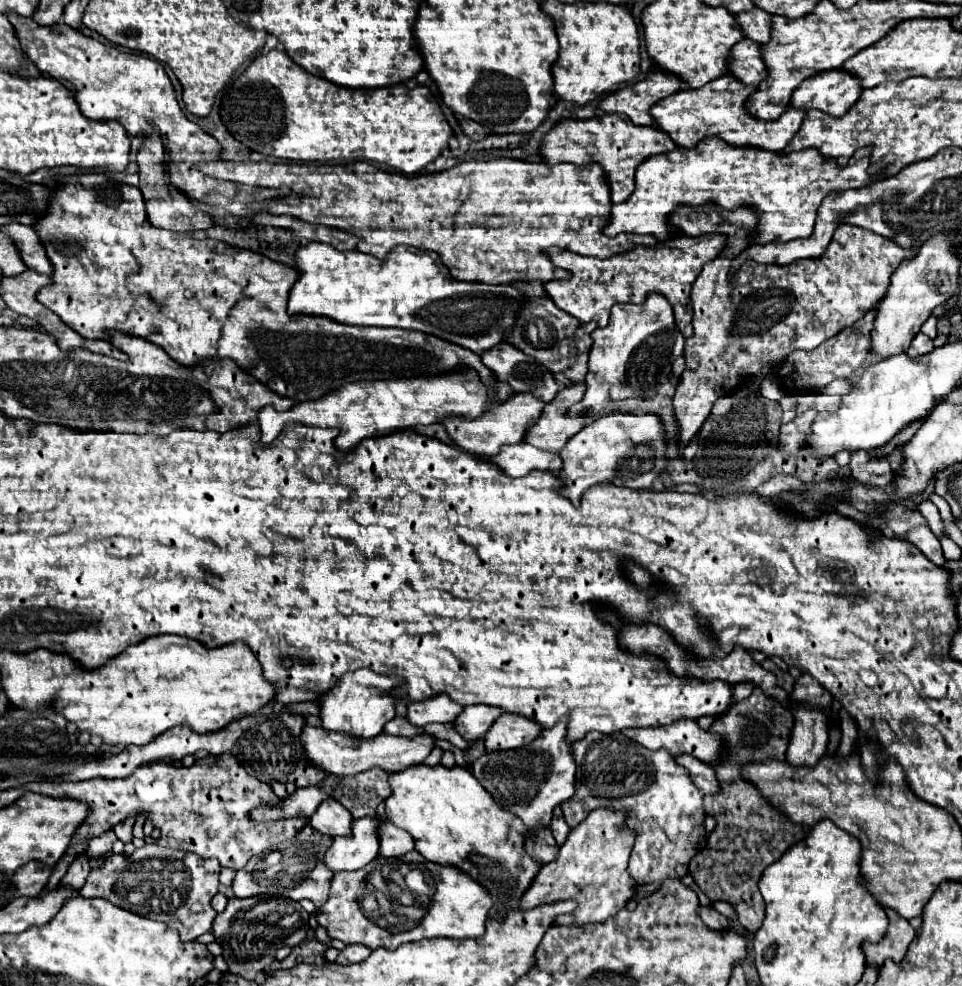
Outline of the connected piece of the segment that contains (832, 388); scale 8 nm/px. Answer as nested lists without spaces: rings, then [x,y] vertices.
[[[832,381],[820,393],[826,393],[826,395],[846,395],[846,393],[850,393],[850,387],[852,385],[848,381]]]

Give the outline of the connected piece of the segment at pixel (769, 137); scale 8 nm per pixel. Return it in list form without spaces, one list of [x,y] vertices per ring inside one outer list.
[[[722,75],[722,77],[706,83],[700,89],[682,89],[674,95],[668,95],[666,99],[662,99],[662,103],[656,103],[650,109],[650,117],[654,119],[656,127],[660,131],[668,133],[670,139],[678,147],[690,149],[692,133],[694,133],[694,137],[696,137],[694,143],[706,135],[716,135],[732,147],[758,147],[758,149],[766,149],[766,151],[782,151],[794,137],[794,131],[798,131],[798,127],[802,125],[806,111],[790,107],[776,121],[754,119],[744,107],[746,99],[754,91],[756,91],[754,87],[744,85],[734,75]]]

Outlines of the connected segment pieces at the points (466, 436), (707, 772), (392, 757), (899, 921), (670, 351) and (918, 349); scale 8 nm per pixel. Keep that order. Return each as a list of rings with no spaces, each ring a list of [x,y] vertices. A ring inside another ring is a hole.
[[[518,393],[510,401],[506,401],[504,405],[498,405],[492,411],[486,411],[478,419],[460,419],[460,417],[452,419],[452,417],[448,417],[442,423],[460,449],[464,449],[472,455],[494,455],[500,451],[502,445],[522,443],[522,435],[526,435],[526,427],[530,427],[530,423],[534,423],[534,419],[538,419],[544,405],[546,403],[542,403],[542,399],[538,399],[534,395]]]
[[[680,755],[676,757],[676,761],[690,769],[690,777],[694,781],[694,785],[704,793],[704,795],[714,795],[714,791],[718,791],[718,779],[714,775],[714,767],[706,767],[706,763],[700,763],[698,759],[690,757],[690,755]]]
[[[308,725],[302,731],[302,741],[304,741],[304,749],[306,749],[310,761],[316,767],[320,767],[332,775],[340,775],[340,777],[358,775],[372,767],[382,767],[388,773],[402,771],[406,767],[420,765],[430,755],[430,751],[436,747],[436,739],[430,733],[422,733],[412,739],[388,735],[388,733],[378,735],[378,739],[350,739],[350,735],[326,731],[322,727],[308,727]]]
[[[888,909],[886,915],[890,921],[886,935],[878,943],[866,943],[864,947],[866,961],[868,965],[874,965],[874,967],[880,967],[886,959],[894,959],[898,963],[906,955],[908,945],[916,935],[912,925],[906,919],[902,919],[898,913]]]
[[[646,295],[646,301],[642,304],[615,304],[611,314],[608,325],[592,333],[594,345],[588,361],[586,395],[570,409],[570,417],[576,417],[584,407],[600,411],[610,401],[628,397],[654,397],[658,387],[670,377],[672,359],[684,351],[686,339],[678,331],[674,313],[662,295]]]
[[[918,333],[918,335],[914,337],[910,349],[908,349],[908,355],[910,355],[910,357],[914,357],[914,355],[926,355],[926,353],[930,353],[932,349],[934,349],[932,339],[928,339],[924,333]]]

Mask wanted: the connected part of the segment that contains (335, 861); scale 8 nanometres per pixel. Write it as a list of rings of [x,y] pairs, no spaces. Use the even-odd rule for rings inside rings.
[[[378,815],[360,817],[354,821],[352,833],[346,837],[334,837],[324,863],[332,871],[356,871],[366,867],[378,855]]]

